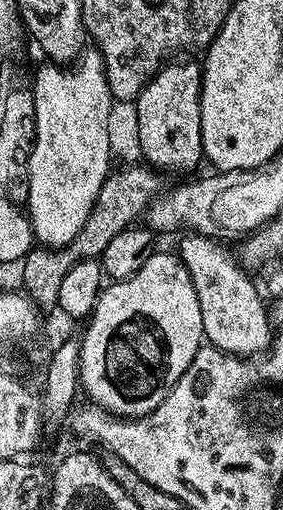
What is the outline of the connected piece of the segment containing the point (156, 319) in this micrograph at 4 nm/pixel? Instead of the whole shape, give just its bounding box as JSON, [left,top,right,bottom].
[79,251,205,419]

